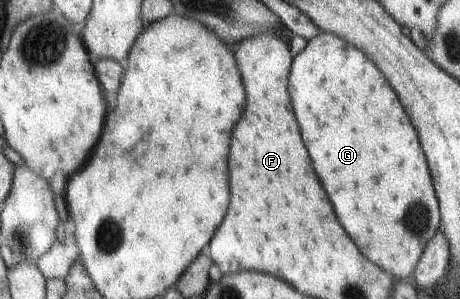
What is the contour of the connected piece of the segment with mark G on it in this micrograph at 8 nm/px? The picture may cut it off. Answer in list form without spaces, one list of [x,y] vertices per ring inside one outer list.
[[[323,31],[317,37],[311,39],[311,41],[308,41],[303,51],[292,59],[288,85],[289,99],[291,99],[291,105],[297,123],[301,127],[303,143],[305,143],[305,147],[309,151],[309,157],[311,157],[311,163],[313,163],[313,169],[315,169],[315,175],[317,175],[323,191],[327,193],[327,197],[329,197],[329,201],[333,205],[333,211],[337,215],[337,221],[347,231],[347,235],[353,239],[353,243],[355,243],[357,249],[363,254],[363,257],[366,257],[371,263],[374,263],[377,267],[390,274],[396,282],[411,280],[413,271],[417,267],[417,263],[419,263],[419,259],[421,259],[427,243],[433,239],[433,235],[440,229],[440,207],[439,201],[437,201],[437,195],[435,195],[435,189],[433,189],[431,175],[429,175],[428,162],[424,156],[423,149],[421,149],[419,136],[407,112],[403,109],[399,99],[397,99],[397,94],[391,89],[383,73],[379,71],[379,68],[363,51],[359,51],[353,45],[347,43],[345,39]]]

